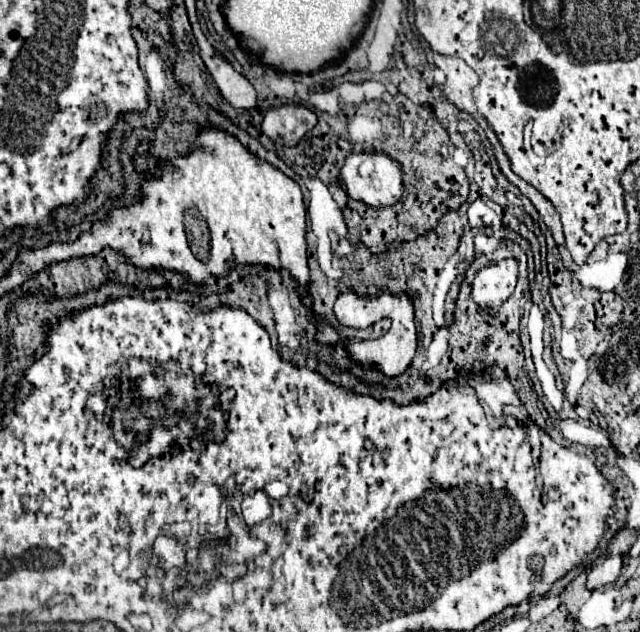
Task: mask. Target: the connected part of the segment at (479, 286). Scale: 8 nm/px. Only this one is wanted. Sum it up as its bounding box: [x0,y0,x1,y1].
[471,259,517,315]

